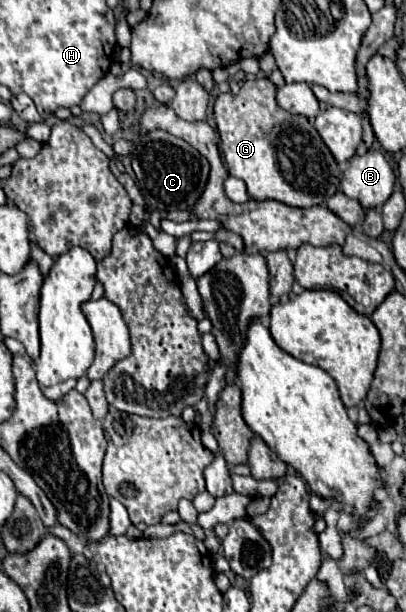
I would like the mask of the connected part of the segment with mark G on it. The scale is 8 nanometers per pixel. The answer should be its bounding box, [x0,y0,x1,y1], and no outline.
[215,77,343,207]

